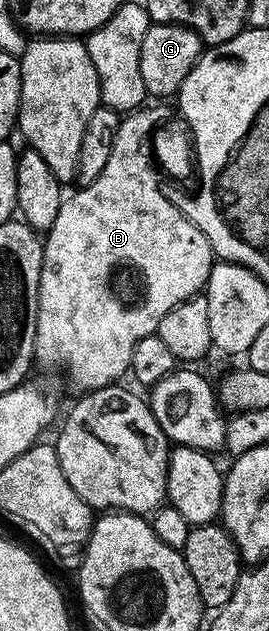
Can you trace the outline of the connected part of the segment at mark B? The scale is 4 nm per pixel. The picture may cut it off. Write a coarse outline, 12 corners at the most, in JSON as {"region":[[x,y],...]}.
{"region":[[125,116],[42,241],[37,366],[95,391],[213,276]]}

